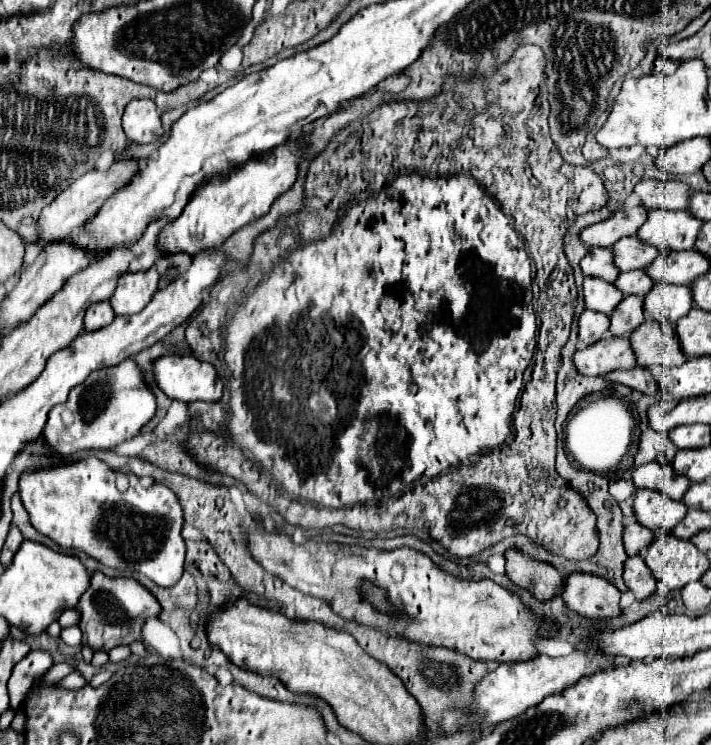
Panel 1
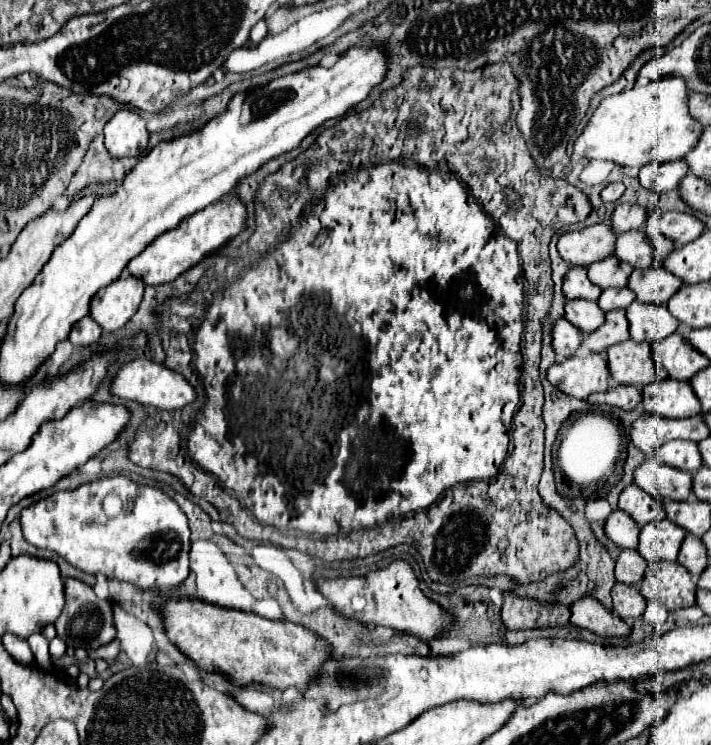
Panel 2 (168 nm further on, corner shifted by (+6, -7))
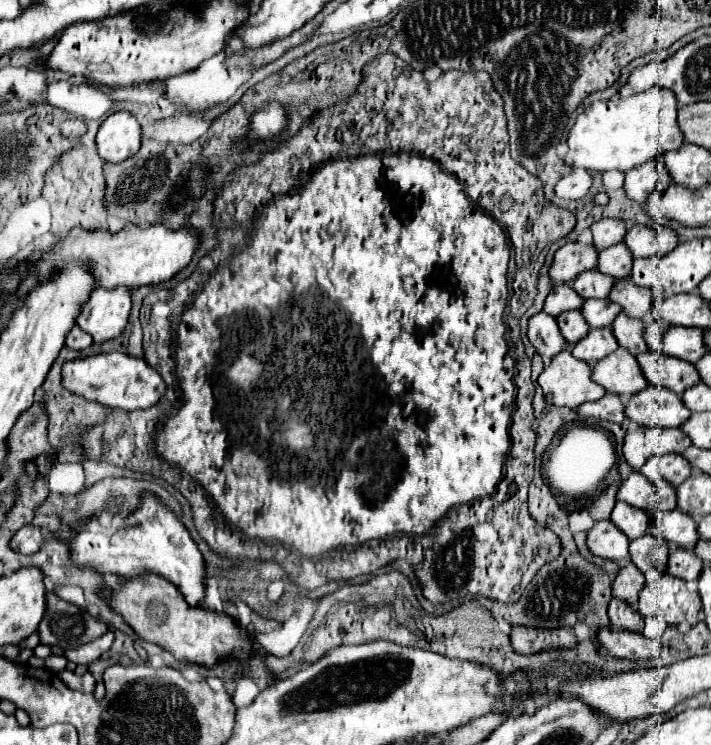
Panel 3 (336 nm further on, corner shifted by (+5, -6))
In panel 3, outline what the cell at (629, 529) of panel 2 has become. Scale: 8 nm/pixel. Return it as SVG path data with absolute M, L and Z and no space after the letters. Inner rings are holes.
M598 521L590 531L586 545L592 555L610 559L610 561L626 561L628 559L628 537L620 533L612 525L612 521Z

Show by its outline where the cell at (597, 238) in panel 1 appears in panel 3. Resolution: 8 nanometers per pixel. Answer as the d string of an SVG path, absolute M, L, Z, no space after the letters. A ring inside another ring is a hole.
M566 243L562 249L556 251L552 259L552 265L548 269L550 281L554 285L574 281L580 273L596 267L596 257L598 257L598 251L594 249L594 245Z

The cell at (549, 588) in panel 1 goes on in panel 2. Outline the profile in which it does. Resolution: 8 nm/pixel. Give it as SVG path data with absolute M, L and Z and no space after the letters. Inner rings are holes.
M503 592L501 618L509 630L565 626L569 624L567 606L547 606L545 602L531 602L529 598L515 598L515 592Z

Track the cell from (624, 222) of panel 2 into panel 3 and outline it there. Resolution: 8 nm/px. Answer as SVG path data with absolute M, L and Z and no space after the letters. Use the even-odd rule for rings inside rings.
M600 219L598 223L594 223L590 227L592 237L594 237L594 247L598 251L616 245L620 241L624 241L624 233L626 233L626 225L622 221L616 219Z

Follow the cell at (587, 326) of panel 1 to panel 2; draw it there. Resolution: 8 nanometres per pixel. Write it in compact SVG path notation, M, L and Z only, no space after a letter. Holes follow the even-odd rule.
M559 318L553 328L553 348L557 354L557 362L571 358L581 346L581 342L583 342L583 334L579 334L579 330L571 326L571 322L567 322L565 318Z

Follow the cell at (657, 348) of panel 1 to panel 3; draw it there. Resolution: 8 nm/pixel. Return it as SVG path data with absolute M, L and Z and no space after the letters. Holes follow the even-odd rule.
M622 347L600 359L590 377L600 387L604 387L606 393L616 393L620 397L634 395L648 385L638 367L638 361Z

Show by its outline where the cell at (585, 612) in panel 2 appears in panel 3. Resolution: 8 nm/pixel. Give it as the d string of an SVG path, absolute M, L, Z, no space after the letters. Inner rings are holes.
M600 629L598 633L600 647L608 649L614 657L630 659L630 661L646 661L656 659L660 655L660 643L656 639L646 639L640 633L614 633L612 629Z

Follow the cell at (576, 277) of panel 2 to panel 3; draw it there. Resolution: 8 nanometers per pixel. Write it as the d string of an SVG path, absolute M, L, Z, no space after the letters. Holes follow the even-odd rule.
M564 283L564 285L554 285L552 287L550 295L544 301L542 311L552 315L552 317L558 317L564 311L580 309L582 303L584 303L584 299L570 287L570 283Z

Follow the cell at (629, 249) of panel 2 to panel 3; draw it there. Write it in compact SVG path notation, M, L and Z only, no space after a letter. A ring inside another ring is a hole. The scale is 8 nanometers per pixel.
M624 243L612 245L612 247L598 253L596 269L600 273L604 273L604 275L614 277L616 281L626 279L630 275L630 271L632 271L632 255L628 253Z

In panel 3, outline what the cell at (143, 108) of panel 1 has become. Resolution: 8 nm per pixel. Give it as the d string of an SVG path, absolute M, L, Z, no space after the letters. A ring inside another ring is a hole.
M128 111L112 113L104 119L96 135L98 155L106 163L120 163L140 149L140 125Z

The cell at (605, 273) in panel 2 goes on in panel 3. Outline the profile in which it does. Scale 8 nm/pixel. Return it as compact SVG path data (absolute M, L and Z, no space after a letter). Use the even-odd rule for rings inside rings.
M584 271L576 281L572 281L572 289L580 293L584 299L606 299L610 289L614 285L614 279L608 275L602 275L600 271Z

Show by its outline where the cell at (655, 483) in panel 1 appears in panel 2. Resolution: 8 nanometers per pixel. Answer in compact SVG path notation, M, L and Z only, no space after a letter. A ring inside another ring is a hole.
M629 484L619 496L619 508L635 518L639 526L651 520L663 520L663 502L655 502L649 494L643 494L635 484Z

